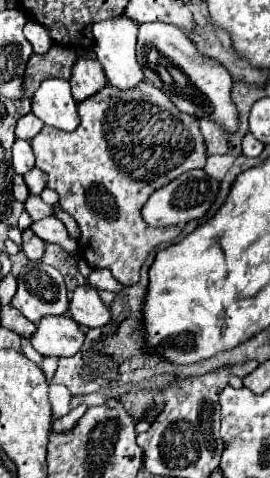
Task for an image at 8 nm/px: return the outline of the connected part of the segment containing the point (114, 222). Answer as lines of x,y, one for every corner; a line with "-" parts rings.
143,80
135,88
119,90
107,82
97,94
85,98
77,104
81,124
71,130
43,128
33,140
31,148
35,152
35,166
49,176
47,186
59,194
61,208
75,218
81,228
79,256
91,264
91,268
109,268
119,284
131,286
139,282
139,268
143,266
149,250
161,242
171,242
179,236
179,226
153,228
141,218
141,208
147,198
169,184
183,172
205,166
205,140
199,130
199,120
191,114
177,110
177,106

